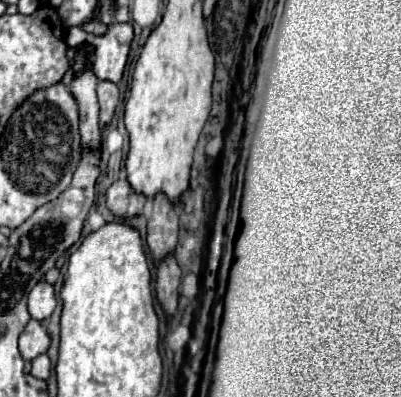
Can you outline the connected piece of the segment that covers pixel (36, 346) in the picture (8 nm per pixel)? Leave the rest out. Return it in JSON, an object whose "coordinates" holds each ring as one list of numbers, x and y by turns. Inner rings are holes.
{"coordinates":[[31,320,19,338,19,352,21,352,23,360,33,360,39,354,45,354,49,344,51,344,51,340,49,340,45,328,39,321]]}

